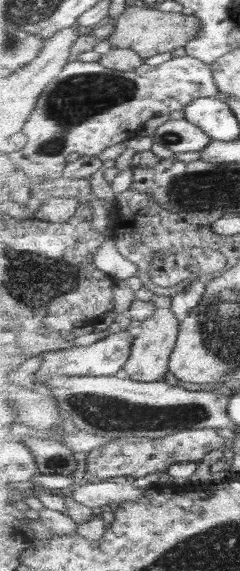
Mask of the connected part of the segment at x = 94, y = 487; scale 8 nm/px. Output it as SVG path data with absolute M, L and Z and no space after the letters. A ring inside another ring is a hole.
M117 479L93 482L76 482L75 488L69 490L67 495L76 502L95 509L110 504L119 505L121 502L133 501L143 495L143 490L134 486L131 479Z

